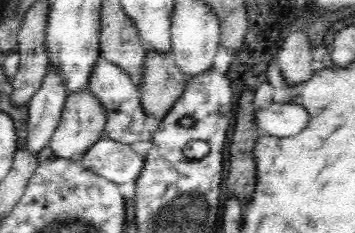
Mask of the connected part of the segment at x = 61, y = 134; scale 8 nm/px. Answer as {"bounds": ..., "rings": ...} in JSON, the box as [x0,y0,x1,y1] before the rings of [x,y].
{"bounds":[49,86,107,162],"rings":[[[86,86],[68,96],[64,110],[61,112],[60,124],[57,125],[56,132],[49,143],[52,154],[60,160],[66,162],[80,162],[83,156],[94,142],[101,140],[102,133],[107,124],[107,108],[95,97],[91,89]]]}

